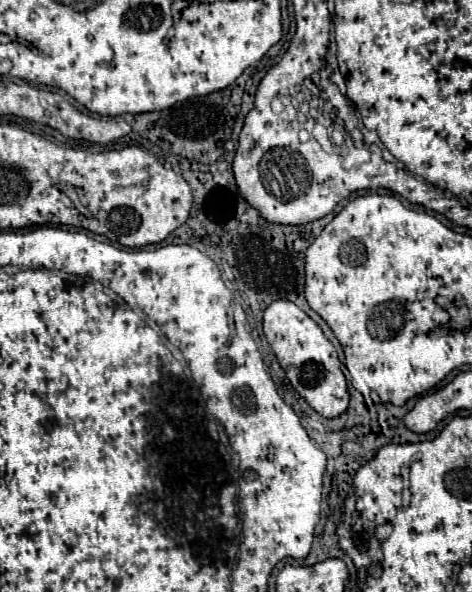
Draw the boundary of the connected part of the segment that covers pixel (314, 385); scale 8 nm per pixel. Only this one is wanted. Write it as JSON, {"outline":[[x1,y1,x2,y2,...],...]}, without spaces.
{"outline":[[279,299,273,301,263,315,263,333,279,359,287,379,291,381,293,389,323,417,337,417,349,405,349,393,345,375,341,373,341,363,337,357,335,347,323,335,321,327,303,313,295,303]]}

